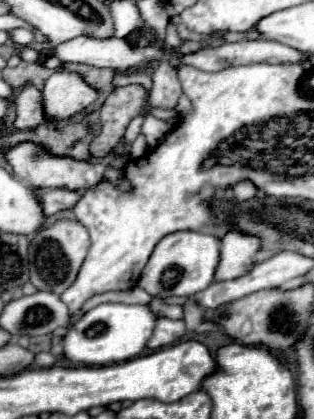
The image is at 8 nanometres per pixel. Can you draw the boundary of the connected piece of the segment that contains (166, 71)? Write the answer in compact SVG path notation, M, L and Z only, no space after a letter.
M167 62L159 64L153 70L153 88L149 92L149 106L173 110L181 94L183 94L183 90L181 90L181 84L177 78L177 68L173 68Z

